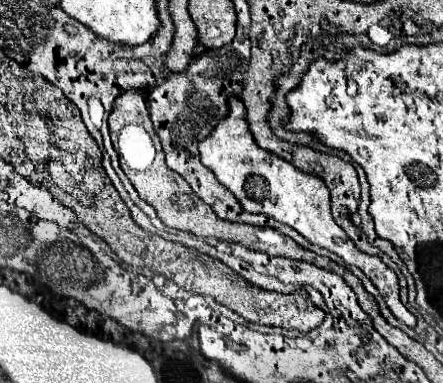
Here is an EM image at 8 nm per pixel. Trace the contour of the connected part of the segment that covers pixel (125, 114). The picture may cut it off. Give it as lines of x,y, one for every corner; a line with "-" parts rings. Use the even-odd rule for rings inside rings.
127,90
127,92
123,92
119,98
115,98
113,110
111,110
109,120
107,120
107,122
109,122
109,132
111,132
111,142
113,142
115,148
117,148
117,138
119,138
119,132
121,132
123,126
127,126
127,124
139,124
139,126
143,126
143,124
139,122
139,112
149,114
147,102
145,102
145,92
143,92
143,90

